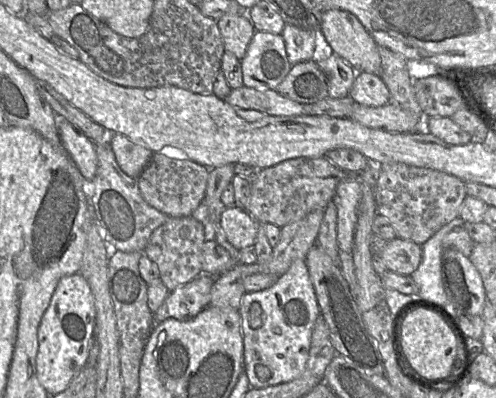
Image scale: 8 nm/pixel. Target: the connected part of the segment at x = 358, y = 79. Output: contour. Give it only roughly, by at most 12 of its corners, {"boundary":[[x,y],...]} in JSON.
{"boundary":[[357,72],[349,97],[360,105],[391,101],[381,77]]}

